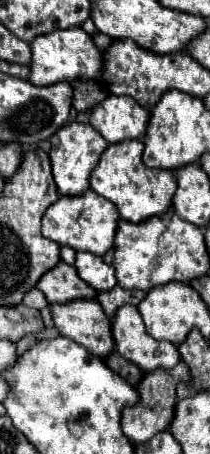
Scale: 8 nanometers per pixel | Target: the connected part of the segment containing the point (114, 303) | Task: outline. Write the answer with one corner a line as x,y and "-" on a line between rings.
114,287
110,291
98,293
98,303
102,305
102,309
106,311
108,317
114,317
114,313
122,305
134,305
134,307
138,307
144,297
146,297
146,291
126,291
122,287

